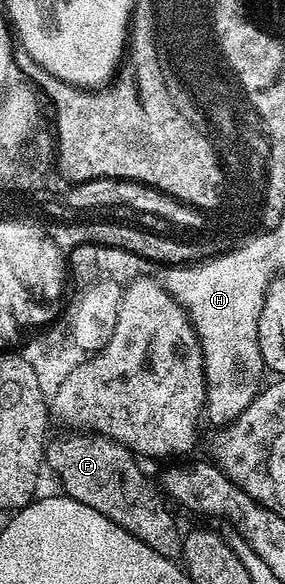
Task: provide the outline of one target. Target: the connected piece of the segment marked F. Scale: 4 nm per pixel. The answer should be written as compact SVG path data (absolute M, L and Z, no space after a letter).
M68 432L65 438L53 437L46 446L46 466L56 473L56 478L60 481L60 486L65 495L90 508L94 512L102 512L114 524L118 524L126 532L138 536L142 544L150 544L154 552L173 560L179 559L182 554L182 530L176 527L176 518L168 511L169 503L165 495L140 471L137 455L131 450L127 450L120 442L115 442L113 438L108 438L104 434L95 432Z

